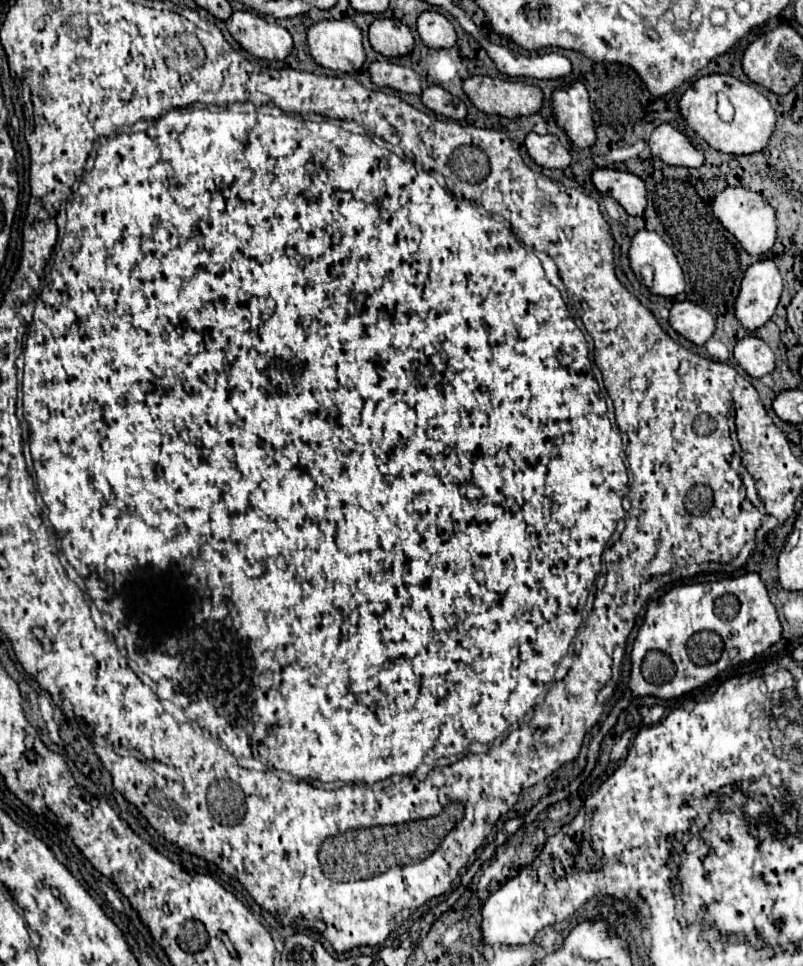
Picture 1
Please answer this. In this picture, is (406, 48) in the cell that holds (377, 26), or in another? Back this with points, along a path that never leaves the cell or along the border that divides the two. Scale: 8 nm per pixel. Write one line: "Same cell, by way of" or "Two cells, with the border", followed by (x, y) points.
Same cell, by way of (395, 35)

